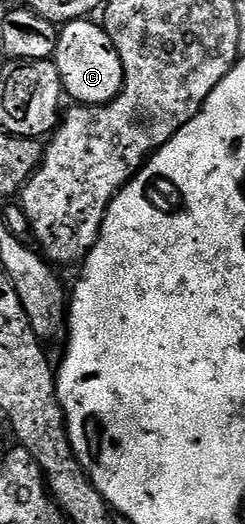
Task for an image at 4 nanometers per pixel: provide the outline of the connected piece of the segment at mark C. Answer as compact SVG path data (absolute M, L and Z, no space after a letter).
M94 20L81 22L68 22L58 32L58 43L54 49L53 62L60 72L63 91L74 97L75 103L83 106L102 106L105 102L111 102L121 92L124 84L124 64L120 60L120 52L112 44L105 25L94 23Z

